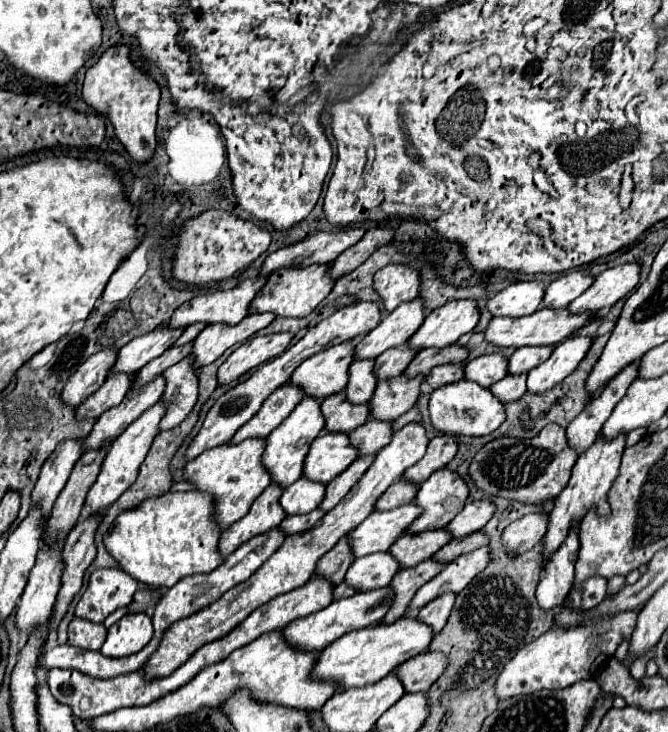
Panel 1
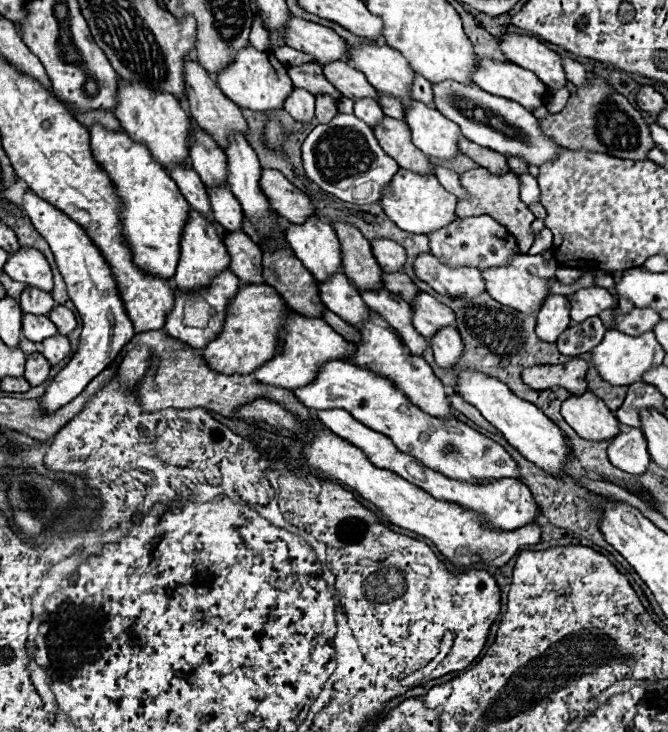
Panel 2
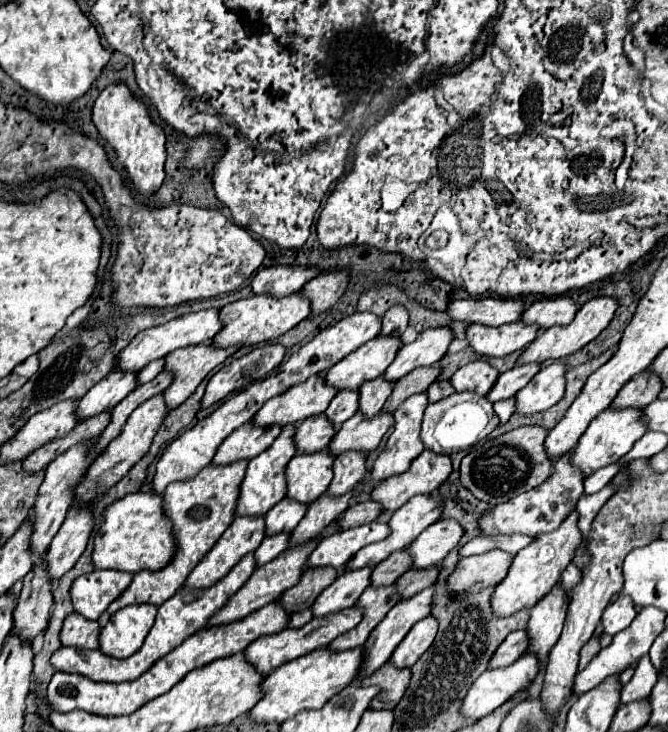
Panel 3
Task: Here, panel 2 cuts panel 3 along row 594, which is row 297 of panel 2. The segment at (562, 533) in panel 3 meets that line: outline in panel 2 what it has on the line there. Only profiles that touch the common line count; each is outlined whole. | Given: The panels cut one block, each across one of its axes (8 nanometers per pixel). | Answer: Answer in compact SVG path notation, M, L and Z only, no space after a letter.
M518 254L510 260L508 266L498 266L498 268L486 268L482 270L482 278L486 282L486 292L498 300L504 306L516 308L520 312L532 314L538 312L538 308L542 306L544 298L550 294L548 292L548 284L556 280L554 272L556 272L556 262L546 264L542 260L542 256L530 256L530 254Z

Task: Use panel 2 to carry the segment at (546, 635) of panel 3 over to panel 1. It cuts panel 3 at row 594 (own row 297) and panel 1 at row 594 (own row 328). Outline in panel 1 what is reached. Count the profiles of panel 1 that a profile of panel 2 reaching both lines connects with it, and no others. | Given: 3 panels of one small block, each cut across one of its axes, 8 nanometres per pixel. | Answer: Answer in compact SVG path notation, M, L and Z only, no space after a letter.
M574 522L562 546L544 564L542 578L536 588L536 600L544 610L564 604L568 590L574 586L576 556L578 556L578 524Z

